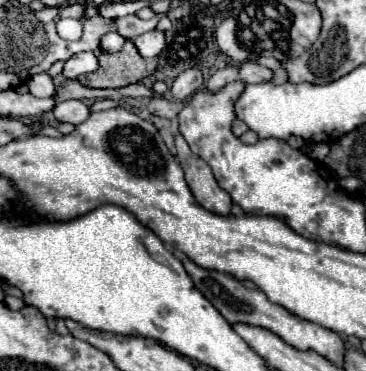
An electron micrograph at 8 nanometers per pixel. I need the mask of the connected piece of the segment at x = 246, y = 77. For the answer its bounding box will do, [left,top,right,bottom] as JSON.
[240,61,272,83]

